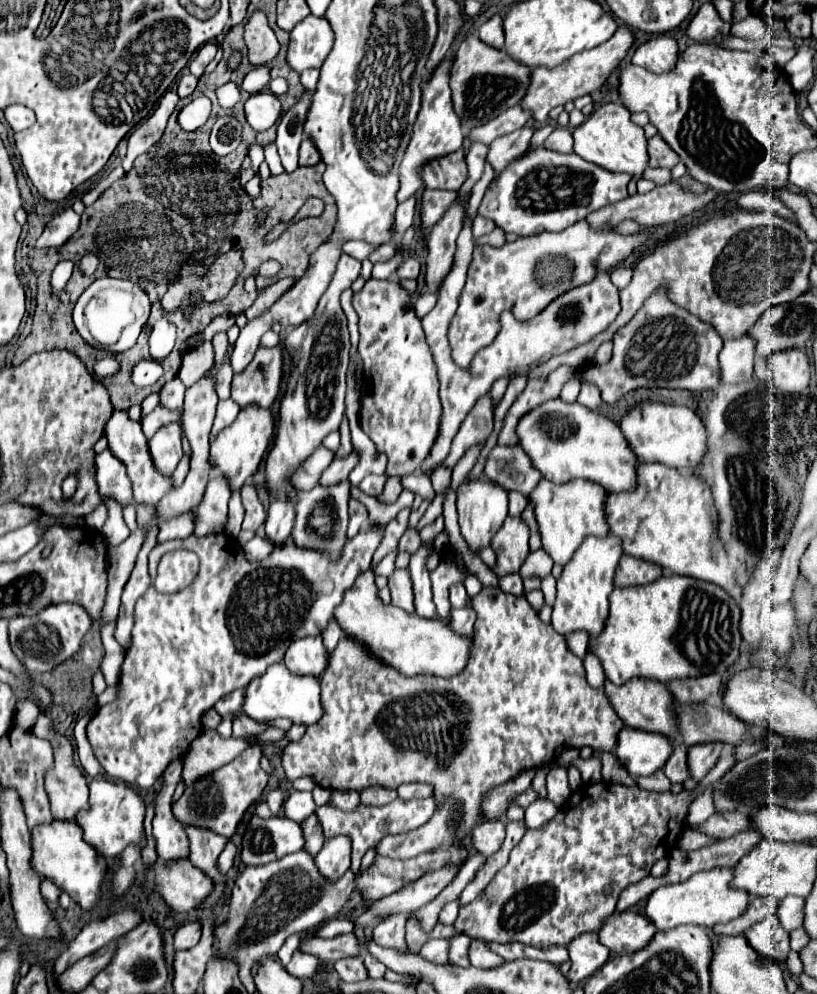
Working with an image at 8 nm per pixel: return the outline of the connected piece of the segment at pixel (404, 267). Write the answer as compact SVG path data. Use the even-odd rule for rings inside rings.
M405 260L401 266L399 266L399 270L395 272L397 276L399 276L399 280L405 280L405 278L415 278L417 274L419 274L419 268L421 268L421 264L417 262L417 260Z

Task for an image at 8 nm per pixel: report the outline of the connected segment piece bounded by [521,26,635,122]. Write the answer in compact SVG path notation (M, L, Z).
M621 26L613 38L609 38L605 44L599 44L591 50L583 50L581 54L575 54L573 58L569 58L567 62L555 66L555 68L535 68L531 74L531 84L529 90L521 102L523 108L533 112L533 118L539 122L547 122L549 120L549 110L565 104L569 100L575 100L579 96L591 94L597 88L601 88L605 84L605 80L611 76L611 72L621 64L621 60L625 58L625 54L629 52L629 48L633 46L633 32L627 26Z

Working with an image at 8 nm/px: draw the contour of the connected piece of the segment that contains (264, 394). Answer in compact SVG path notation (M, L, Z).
M259 346L249 366L233 376L231 398L243 408L249 402L271 406L283 384L283 348Z

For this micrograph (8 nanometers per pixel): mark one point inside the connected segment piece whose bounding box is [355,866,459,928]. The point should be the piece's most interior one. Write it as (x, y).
(429, 885)

